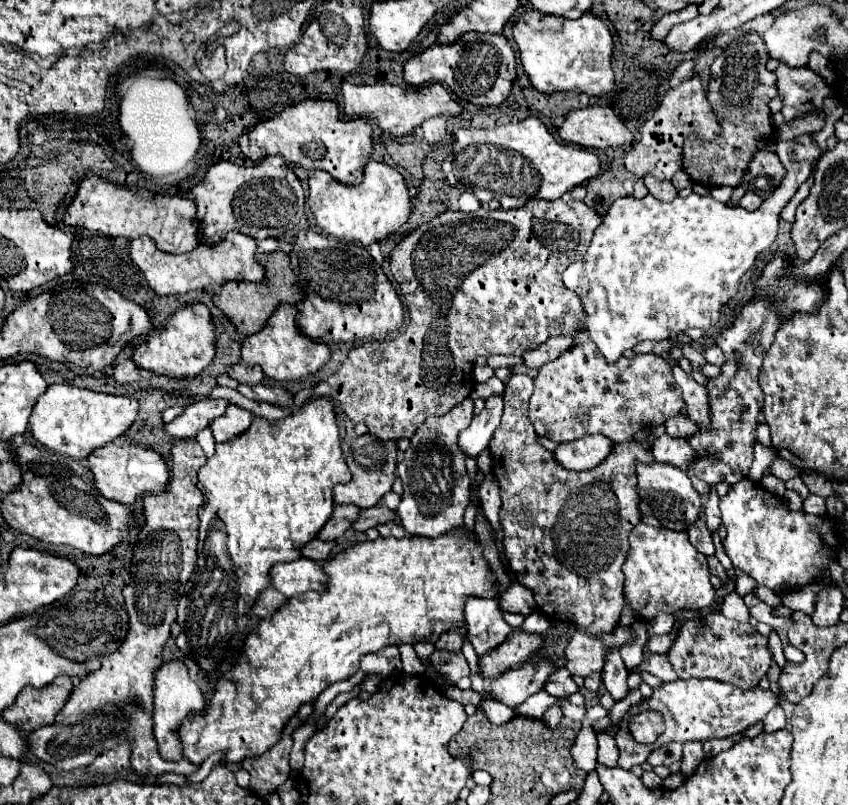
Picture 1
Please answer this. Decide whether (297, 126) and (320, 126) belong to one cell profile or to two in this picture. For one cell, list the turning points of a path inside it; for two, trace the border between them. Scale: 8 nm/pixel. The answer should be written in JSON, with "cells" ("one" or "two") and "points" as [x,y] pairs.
{"cells":"one","points":[[308,121]]}

